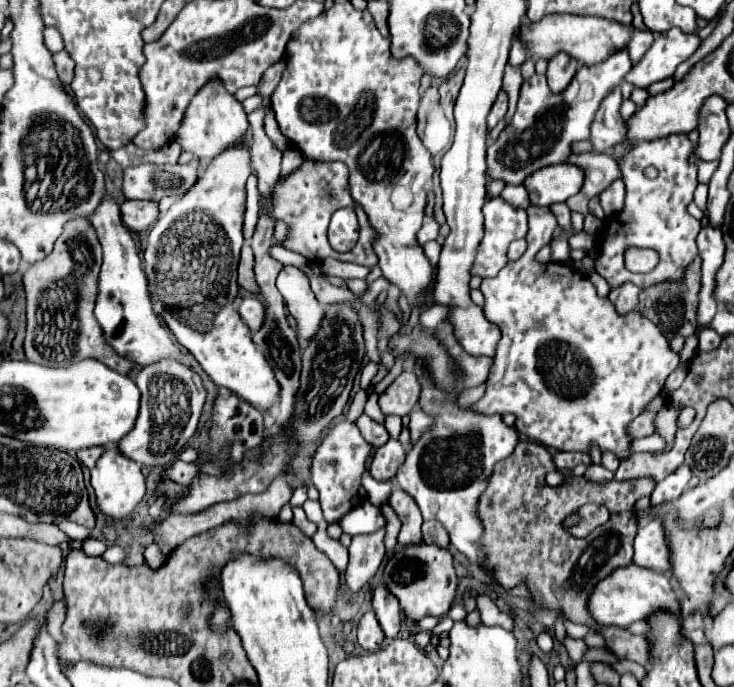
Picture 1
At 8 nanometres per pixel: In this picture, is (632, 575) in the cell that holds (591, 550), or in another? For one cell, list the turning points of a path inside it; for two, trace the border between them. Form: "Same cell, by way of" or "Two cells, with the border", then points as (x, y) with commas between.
Two cells, with the border (626, 628), (598, 623), (590, 613), (588, 602), (592, 589), (604, 577), (613, 573), (616, 569), (633, 564)

